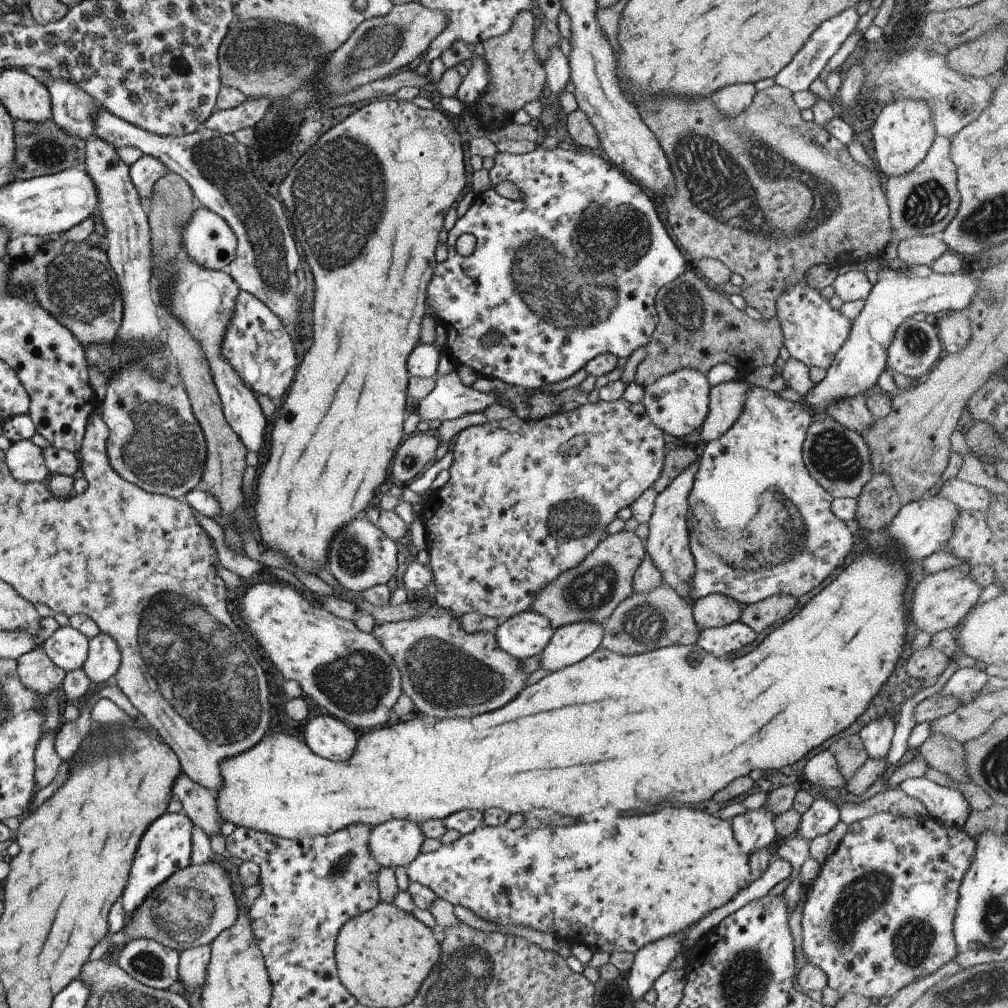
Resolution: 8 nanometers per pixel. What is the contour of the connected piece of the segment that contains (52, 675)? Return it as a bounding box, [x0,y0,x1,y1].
[16,646,67,715]

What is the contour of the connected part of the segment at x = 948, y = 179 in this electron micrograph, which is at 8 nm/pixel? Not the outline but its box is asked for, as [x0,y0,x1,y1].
[883,136,960,262]

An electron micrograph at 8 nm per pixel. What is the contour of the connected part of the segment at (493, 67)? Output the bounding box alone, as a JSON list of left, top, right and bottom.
[472,11,547,130]

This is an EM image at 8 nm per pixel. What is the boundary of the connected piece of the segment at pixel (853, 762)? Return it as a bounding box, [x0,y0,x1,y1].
[829,735,869,782]

